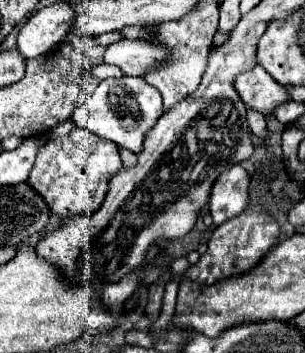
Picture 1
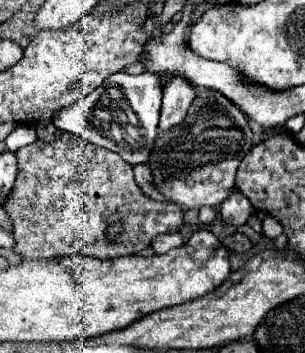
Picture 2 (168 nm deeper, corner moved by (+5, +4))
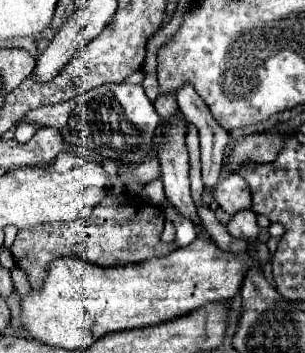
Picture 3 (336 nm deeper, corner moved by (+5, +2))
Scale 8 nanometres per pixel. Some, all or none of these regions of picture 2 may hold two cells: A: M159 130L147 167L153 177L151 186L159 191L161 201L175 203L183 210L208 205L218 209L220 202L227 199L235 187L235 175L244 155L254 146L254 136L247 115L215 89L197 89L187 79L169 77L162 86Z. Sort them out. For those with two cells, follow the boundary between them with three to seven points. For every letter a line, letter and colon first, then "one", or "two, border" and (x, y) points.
A: two, border (198, 89), (181, 122), (165, 131), (160, 131)

